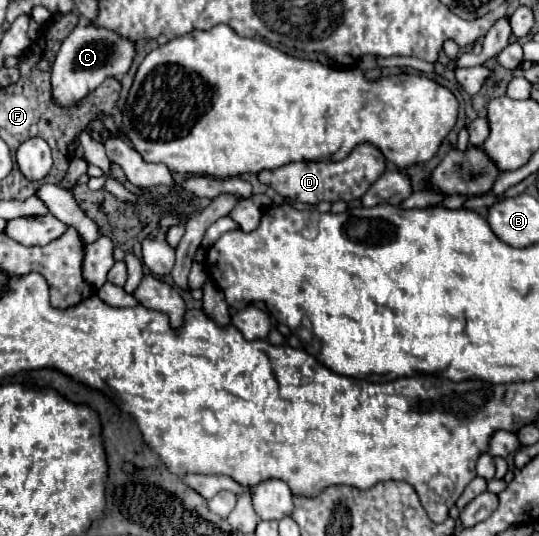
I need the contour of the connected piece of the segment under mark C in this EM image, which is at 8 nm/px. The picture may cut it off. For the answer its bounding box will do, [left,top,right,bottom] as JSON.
[53,25,135,105]

